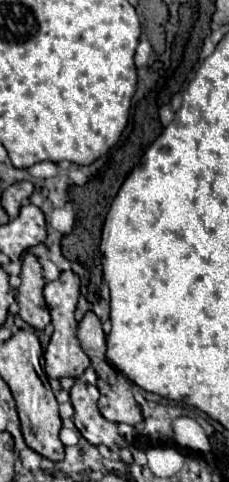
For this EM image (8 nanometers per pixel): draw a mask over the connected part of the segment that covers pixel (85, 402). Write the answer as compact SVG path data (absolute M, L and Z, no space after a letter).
M77 378L69 394L71 394L71 404L75 408L73 420L75 420L77 430L83 434L83 438L95 446L105 444L109 450L119 452L123 462L129 464L133 456L125 439L119 436L117 424L105 420L99 412L97 403L100 392L98 388Z

